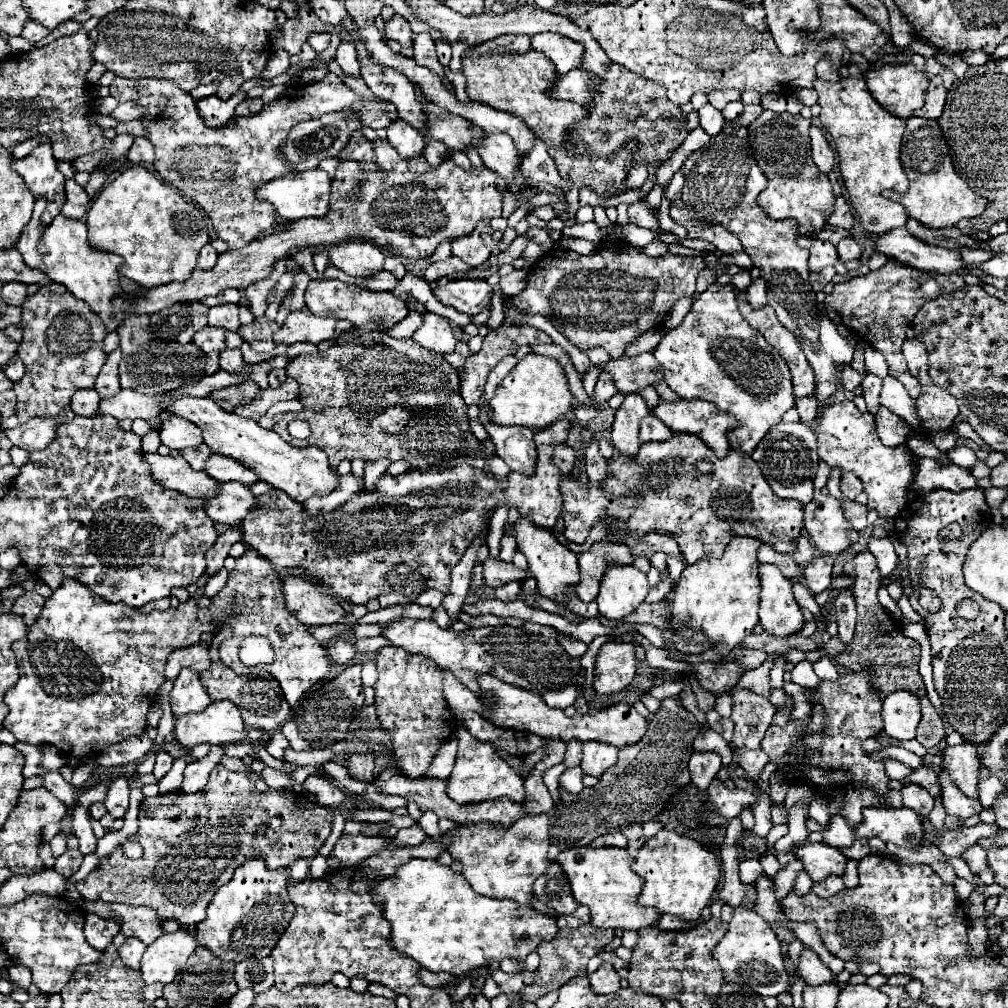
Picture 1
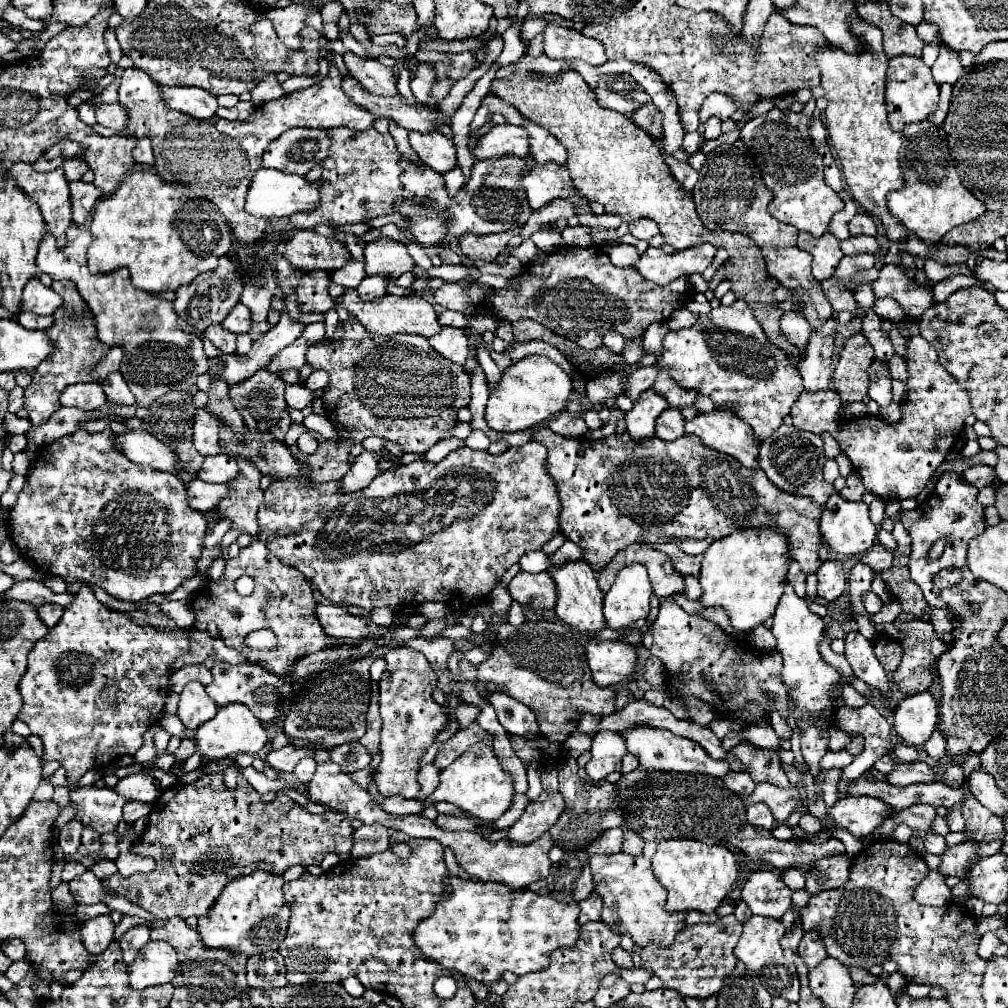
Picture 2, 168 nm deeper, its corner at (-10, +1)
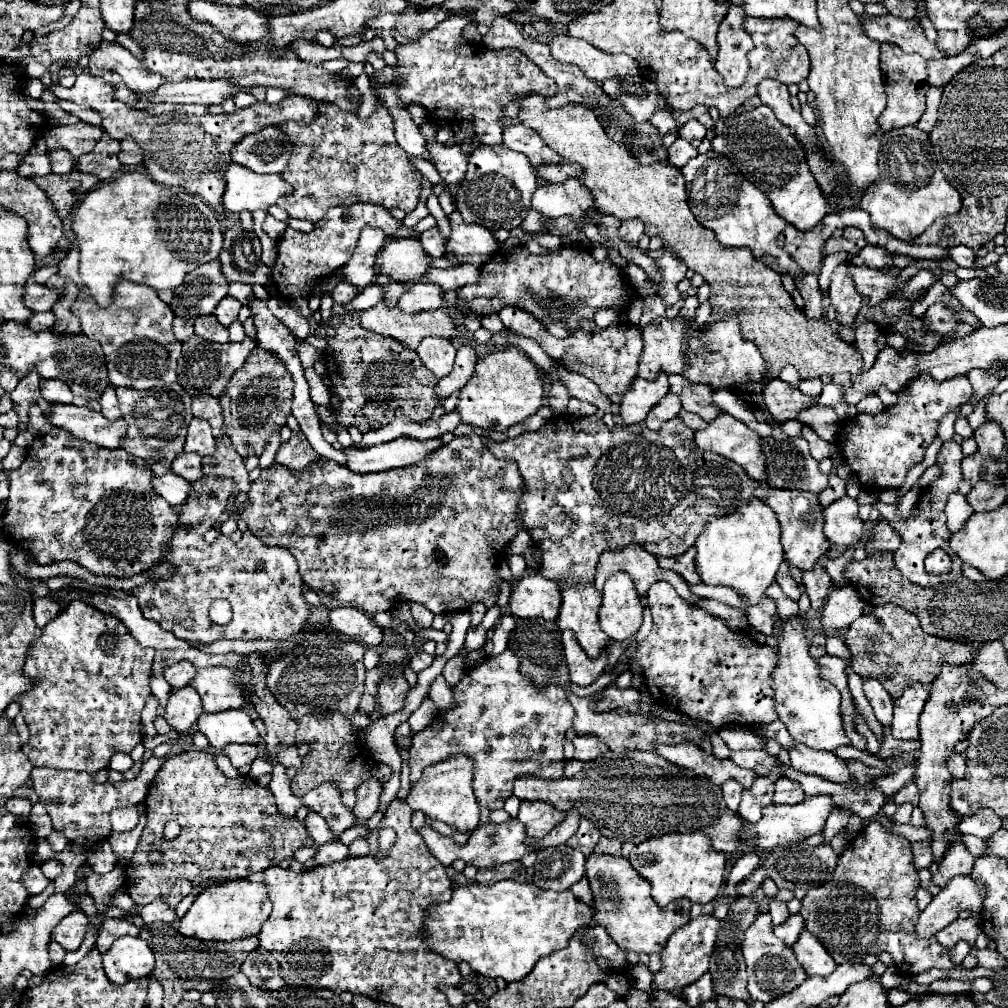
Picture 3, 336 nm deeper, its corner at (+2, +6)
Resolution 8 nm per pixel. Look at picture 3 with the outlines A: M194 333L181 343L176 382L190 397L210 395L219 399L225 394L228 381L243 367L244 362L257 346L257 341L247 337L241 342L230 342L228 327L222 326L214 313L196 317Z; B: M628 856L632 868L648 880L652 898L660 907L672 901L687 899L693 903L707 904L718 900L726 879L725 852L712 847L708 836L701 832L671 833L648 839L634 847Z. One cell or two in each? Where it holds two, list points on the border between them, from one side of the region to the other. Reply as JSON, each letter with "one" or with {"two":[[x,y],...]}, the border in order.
{"A":{"two":[[195,334],[210,341],[228,341]]},"B":"one"}

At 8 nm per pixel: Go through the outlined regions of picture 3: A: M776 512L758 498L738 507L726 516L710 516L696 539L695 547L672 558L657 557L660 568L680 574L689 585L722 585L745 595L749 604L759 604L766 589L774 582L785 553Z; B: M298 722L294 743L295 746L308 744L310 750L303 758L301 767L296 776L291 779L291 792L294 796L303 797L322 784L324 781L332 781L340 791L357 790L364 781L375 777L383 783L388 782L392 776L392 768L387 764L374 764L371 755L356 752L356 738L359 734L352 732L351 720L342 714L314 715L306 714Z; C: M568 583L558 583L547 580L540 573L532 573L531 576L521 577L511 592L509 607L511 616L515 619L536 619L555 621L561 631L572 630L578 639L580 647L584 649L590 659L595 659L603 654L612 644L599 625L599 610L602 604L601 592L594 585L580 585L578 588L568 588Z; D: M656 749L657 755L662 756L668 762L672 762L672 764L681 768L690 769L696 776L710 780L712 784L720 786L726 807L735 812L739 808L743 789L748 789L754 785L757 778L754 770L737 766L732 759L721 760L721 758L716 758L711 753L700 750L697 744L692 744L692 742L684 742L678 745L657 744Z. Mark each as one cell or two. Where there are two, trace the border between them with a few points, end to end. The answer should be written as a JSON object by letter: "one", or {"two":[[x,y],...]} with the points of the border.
{"A":{"two":[[695,546],[696,571],[702,582]]},"B":"one","C":{"two":[[562,583],[560,585],[560,606],[555,620]]},"D":{"two":[[720,786],[728,779],[735,779],[742,789]]}}

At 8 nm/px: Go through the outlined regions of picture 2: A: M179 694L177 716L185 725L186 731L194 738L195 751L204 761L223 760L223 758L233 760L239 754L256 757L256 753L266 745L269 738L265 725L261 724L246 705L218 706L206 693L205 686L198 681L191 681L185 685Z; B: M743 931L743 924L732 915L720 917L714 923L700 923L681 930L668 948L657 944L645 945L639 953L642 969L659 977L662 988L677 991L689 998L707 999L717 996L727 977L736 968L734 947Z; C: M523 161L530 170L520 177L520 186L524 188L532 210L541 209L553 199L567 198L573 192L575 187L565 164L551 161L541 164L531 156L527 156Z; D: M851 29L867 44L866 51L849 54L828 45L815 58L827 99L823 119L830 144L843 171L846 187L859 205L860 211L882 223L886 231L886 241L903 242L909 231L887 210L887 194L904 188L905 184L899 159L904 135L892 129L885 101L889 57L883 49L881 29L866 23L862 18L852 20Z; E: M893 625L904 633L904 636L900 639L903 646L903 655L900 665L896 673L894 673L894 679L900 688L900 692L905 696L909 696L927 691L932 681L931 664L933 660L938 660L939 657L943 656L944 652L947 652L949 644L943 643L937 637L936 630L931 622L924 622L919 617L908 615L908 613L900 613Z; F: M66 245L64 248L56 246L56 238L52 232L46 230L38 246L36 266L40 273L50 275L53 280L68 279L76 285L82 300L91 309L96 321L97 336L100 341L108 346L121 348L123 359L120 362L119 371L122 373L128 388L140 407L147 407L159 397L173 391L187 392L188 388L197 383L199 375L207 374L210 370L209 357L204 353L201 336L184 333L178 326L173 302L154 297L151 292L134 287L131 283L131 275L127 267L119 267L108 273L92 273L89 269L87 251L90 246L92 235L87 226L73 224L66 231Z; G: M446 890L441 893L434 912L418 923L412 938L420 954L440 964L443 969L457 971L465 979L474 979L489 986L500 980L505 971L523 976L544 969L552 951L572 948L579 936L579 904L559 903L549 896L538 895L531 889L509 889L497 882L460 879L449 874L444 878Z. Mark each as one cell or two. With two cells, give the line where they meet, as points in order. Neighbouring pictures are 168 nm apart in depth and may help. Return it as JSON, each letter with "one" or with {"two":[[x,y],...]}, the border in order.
{"A":{"two":[[219,706],[212,718],[200,724],[190,733]]},"B":"one","C":"one","D":"one","E":"one","F":"one","G":"one"}

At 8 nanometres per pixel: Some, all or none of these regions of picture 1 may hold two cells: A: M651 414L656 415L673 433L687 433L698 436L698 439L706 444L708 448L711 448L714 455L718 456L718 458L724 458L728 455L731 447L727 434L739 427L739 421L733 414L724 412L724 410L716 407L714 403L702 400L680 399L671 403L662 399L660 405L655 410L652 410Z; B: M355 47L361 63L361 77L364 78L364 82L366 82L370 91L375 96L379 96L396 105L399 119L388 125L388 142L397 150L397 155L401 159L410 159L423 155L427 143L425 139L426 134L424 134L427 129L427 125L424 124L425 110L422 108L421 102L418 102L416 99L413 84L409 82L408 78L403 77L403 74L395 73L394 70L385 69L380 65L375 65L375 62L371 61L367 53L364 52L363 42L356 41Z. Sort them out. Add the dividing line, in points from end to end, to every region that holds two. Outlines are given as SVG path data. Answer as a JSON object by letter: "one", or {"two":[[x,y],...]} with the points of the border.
{"A":"one","B":{"two":[[399,119],[407,121],[423,133]]}}

